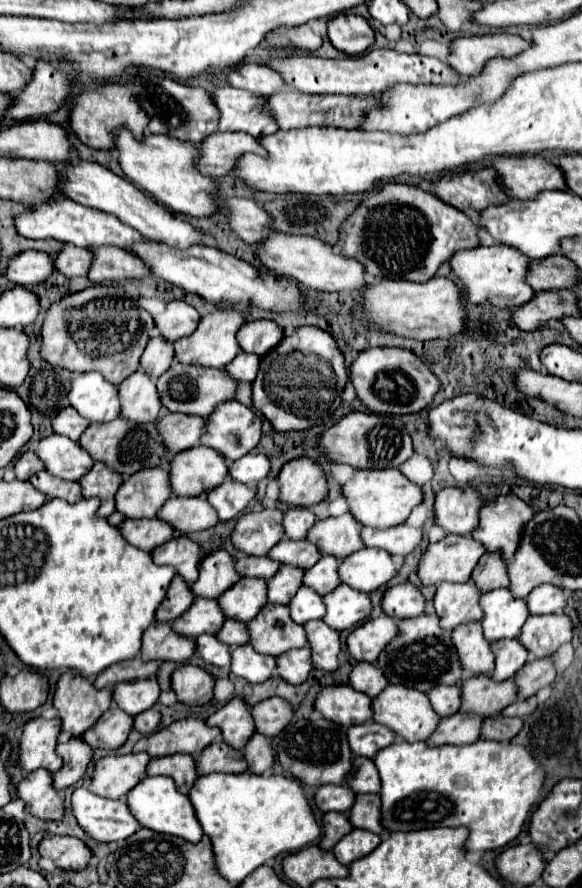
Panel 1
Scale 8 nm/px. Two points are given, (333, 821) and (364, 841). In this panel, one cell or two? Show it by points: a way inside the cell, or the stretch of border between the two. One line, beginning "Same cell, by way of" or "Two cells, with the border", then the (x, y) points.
Two cells, with the border (332, 851), (332, 848), (334, 848), (334, 846), (344, 836), (346, 836), (346, 834), (349, 834), (353, 830), (353, 828)

